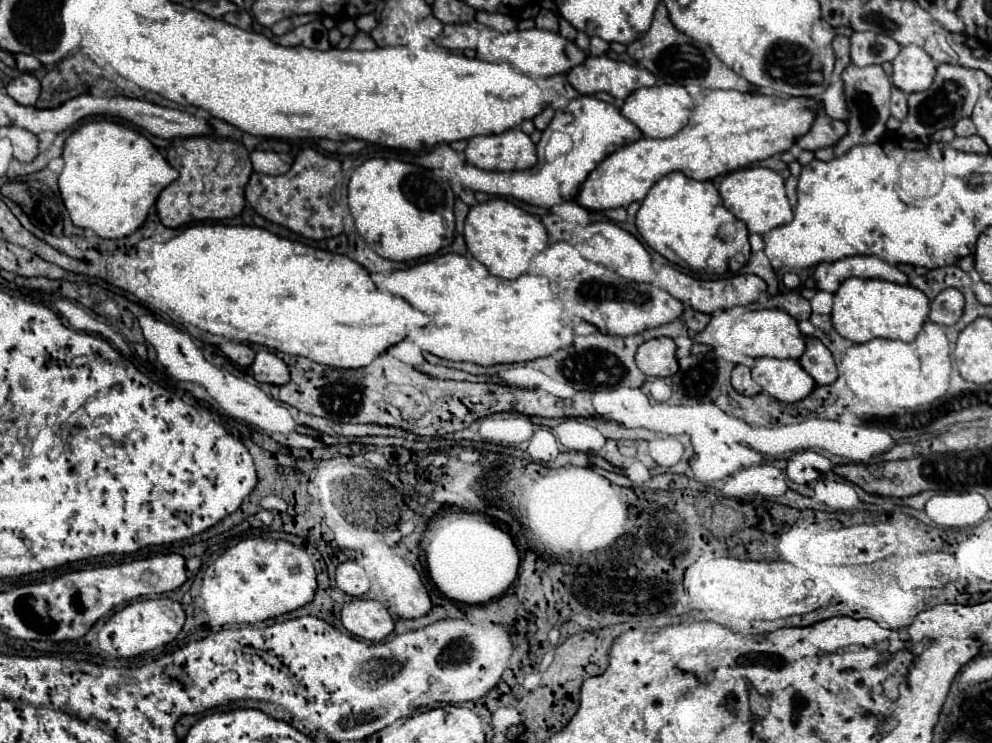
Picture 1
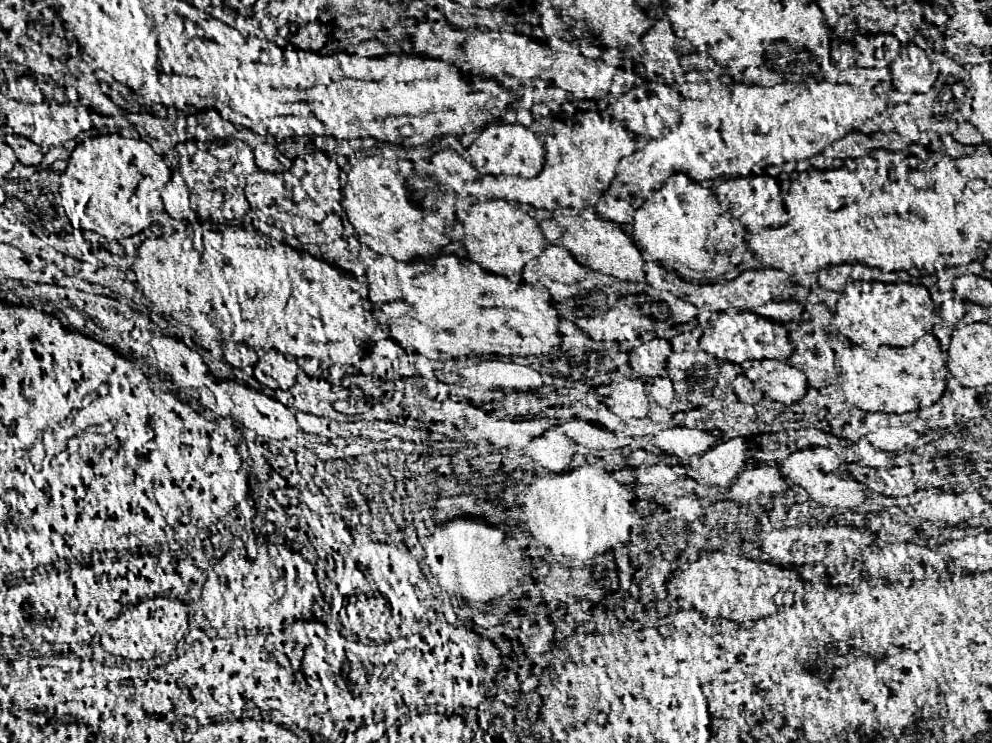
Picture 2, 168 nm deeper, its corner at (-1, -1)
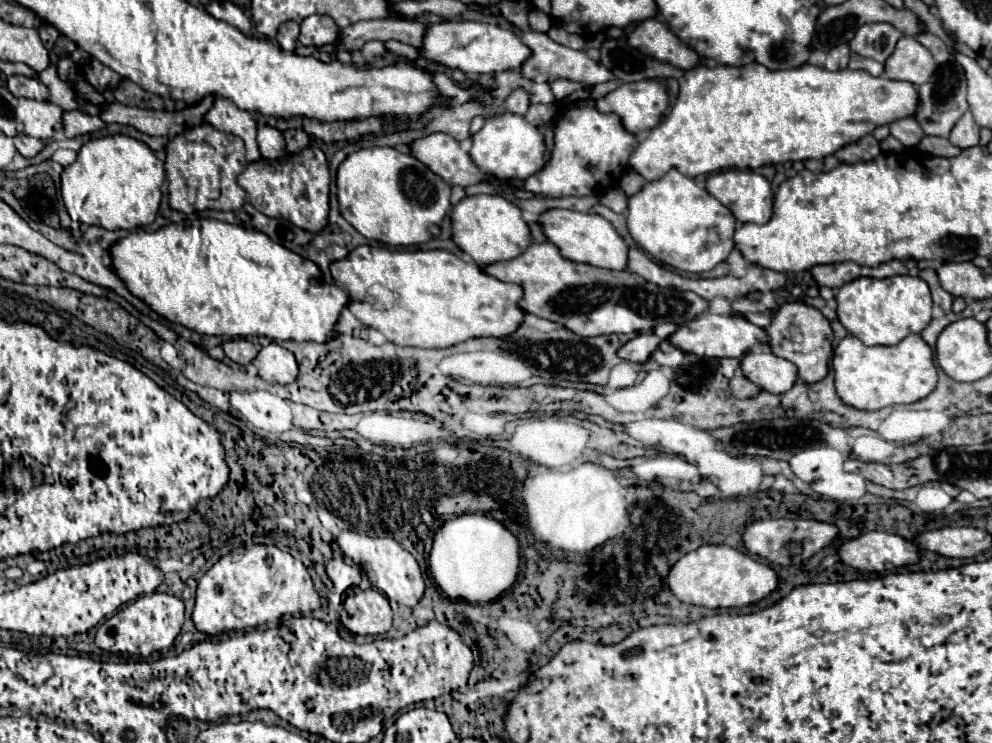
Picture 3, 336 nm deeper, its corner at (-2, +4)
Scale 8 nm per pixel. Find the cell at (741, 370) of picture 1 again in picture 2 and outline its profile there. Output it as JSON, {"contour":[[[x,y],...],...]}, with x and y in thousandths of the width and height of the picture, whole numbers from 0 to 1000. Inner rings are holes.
{"contour":[[[742,502],[742,505],[740,505],[740,510],[736,513],[736,526],[740,529],[740,534],[742,534],[744,540],[748,540],[748,542],[752,542],[752,545],[756,545],[756,542],[760,542],[760,540],[766,537],[764,526],[762,526],[762,524],[758,521],[758,515],[750,507],[750,502]]]}

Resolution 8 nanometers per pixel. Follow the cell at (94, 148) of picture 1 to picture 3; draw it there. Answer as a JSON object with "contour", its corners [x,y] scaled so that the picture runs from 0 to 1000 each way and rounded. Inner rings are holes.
{"contour":[[[114,180],[90,188],[74,223],[61,234],[61,264],[74,299],[102,304],[106,310],[132,310],[152,301],[162,272],[166,223],[146,191]]]}

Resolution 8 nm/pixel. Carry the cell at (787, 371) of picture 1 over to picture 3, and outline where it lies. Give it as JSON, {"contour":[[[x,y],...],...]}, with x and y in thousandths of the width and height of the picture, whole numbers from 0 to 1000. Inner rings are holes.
{"contour":[[[753,474],[747,485],[749,503],[767,525],[789,530],[803,514],[803,495],[779,474]]]}

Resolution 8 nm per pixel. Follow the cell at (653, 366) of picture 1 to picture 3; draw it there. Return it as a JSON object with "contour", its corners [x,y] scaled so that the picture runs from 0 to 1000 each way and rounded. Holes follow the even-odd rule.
{"contour":[[[644,450],[642,455],[634,458],[628,468],[624,468],[624,482],[648,490],[656,482],[656,476],[664,468],[664,463],[666,455],[662,455],[660,450]]]}

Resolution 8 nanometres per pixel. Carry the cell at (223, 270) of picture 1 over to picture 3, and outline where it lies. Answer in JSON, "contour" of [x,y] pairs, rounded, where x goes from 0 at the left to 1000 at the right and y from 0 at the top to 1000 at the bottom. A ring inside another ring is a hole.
{"contour":[[[207,293],[207,296],[184,296],[178,301],[170,301],[166,307],[160,307],[156,312],[132,312],[130,318],[126,318],[124,323],[120,323],[114,334],[112,334],[112,345],[114,345],[114,361],[118,366],[118,371],[128,382],[128,388],[142,401],[146,409],[150,409],[158,423],[162,423],[164,428],[168,428],[170,433],[182,436],[191,444],[197,444],[201,450],[209,450],[209,452],[263,452],[263,455],[273,455],[277,460],[285,460],[285,458],[297,458],[297,460],[334,460],[340,452],[340,431],[344,428],[344,420],[350,415],[350,409],[354,406],[352,393],[340,382],[328,382],[324,380],[324,361],[297,342],[295,336],[291,336],[289,331],[283,331],[279,326],[275,326],[269,315],[261,312],[261,310],[253,310],[253,307],[245,307],[245,304],[237,304],[237,301],[229,301],[223,296],[215,296],[215,293]]]}

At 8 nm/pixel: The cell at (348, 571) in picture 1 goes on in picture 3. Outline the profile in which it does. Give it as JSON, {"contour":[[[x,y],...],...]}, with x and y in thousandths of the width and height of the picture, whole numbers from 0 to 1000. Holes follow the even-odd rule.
{"contour":[[[346,754],[332,756],[330,759],[330,773],[332,773],[332,778],[336,781],[338,789],[346,789],[346,791],[362,789],[362,783],[364,783],[364,767],[360,762],[356,764],[356,762],[348,759]]]}

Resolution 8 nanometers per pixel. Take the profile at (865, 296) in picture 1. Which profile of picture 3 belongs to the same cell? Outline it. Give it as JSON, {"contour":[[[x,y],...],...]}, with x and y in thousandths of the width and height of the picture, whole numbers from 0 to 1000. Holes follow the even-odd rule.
{"contour":[[[898,371],[892,377],[864,374],[844,393],[844,428],[854,447],[874,466],[900,466],[916,450],[930,447],[940,429],[940,400],[934,382],[920,371]]]}

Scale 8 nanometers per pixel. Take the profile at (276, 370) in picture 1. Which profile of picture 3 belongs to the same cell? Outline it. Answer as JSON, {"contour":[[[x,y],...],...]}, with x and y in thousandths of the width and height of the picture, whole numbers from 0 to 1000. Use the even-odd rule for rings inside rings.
{"contour":[[[273,460],[271,466],[265,466],[259,482],[255,485],[255,490],[267,514],[293,517],[299,509],[297,479],[277,460]]]}

